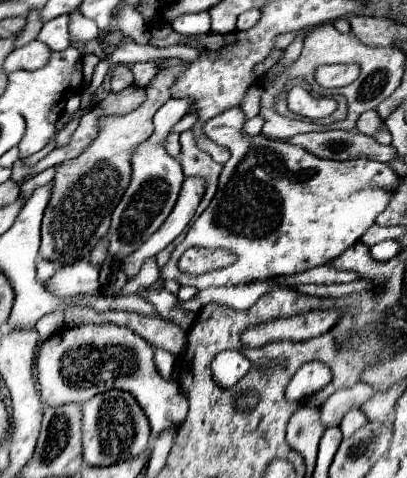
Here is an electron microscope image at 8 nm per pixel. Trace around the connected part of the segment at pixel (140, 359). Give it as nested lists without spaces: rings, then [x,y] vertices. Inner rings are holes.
[[[79,325],[57,331],[39,349],[37,381],[41,387],[41,401],[53,407],[85,403],[97,393],[111,389],[129,391],[145,411],[153,437],[169,425],[185,421],[189,409],[189,401],[181,393],[181,387],[173,381],[161,379],[157,373],[153,347],[131,329],[117,325]]]

